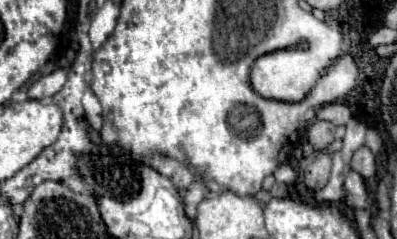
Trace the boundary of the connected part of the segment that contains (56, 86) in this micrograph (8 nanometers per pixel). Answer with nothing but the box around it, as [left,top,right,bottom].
[28,69,68,99]

